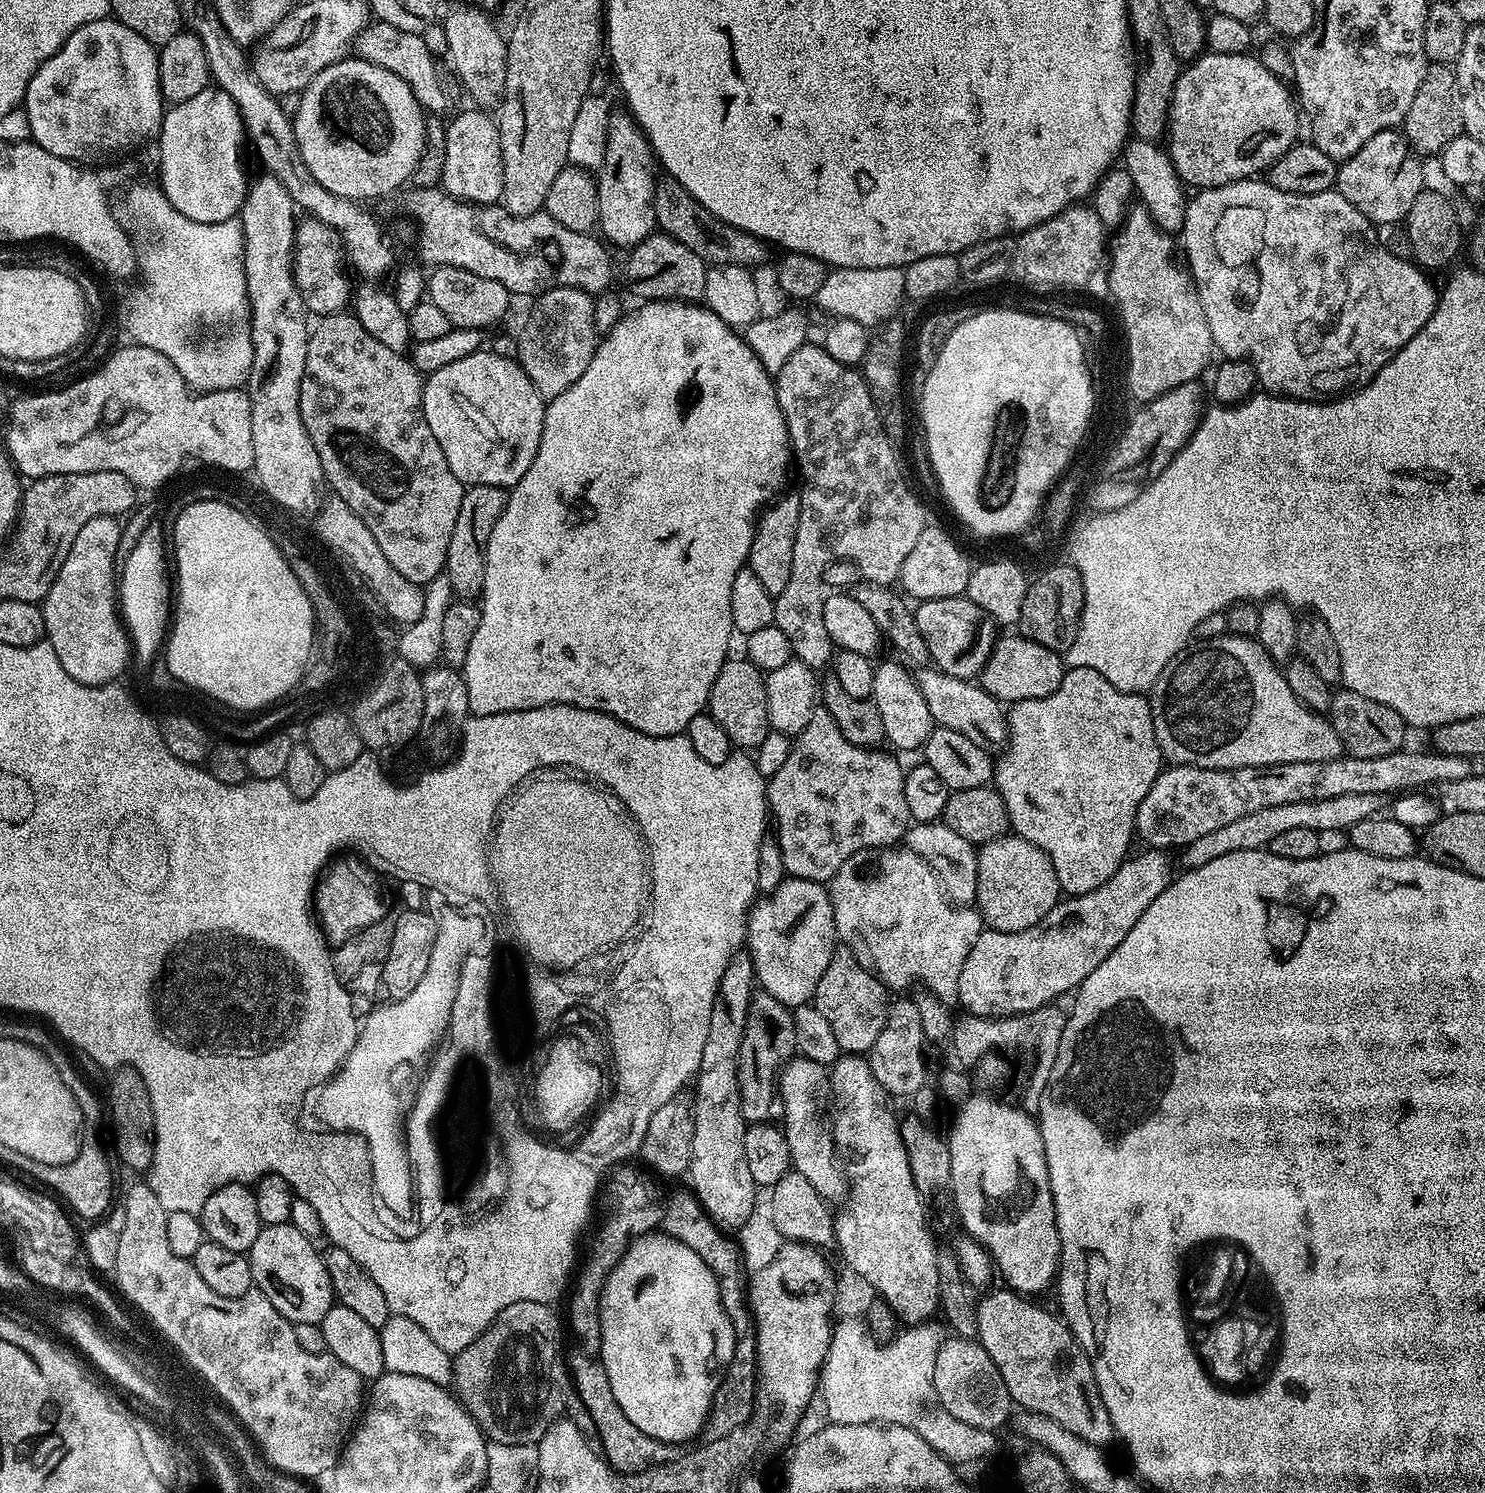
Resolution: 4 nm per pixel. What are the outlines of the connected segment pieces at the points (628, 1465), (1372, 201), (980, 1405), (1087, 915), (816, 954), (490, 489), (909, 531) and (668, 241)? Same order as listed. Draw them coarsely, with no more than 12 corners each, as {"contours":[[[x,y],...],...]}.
{"contours":[[[571,1357],[574,1396],[613,1472],[673,1460],[673,1445],[642,1434],[614,1402],[599,1359]],[[1399,131],[1337,167],[1334,188],[1369,225],[1400,224],[1426,188]],[[945,1339],[940,1404],[966,1426],[1000,1430],[1014,1412],[979,1339]],[[1149,847],[1032,928],[981,931],[955,999],[1007,1018],[1075,993],[1173,882]],[[788,876],[748,909],[755,983],[793,1010],[837,944],[819,880]],[[465,487],[444,563],[461,600],[484,591],[484,551],[507,488]],[[855,367],[775,373],[800,513],[774,623],[827,669],[824,571],[895,585],[926,526]],[[659,230],[627,253],[641,301],[700,302],[709,265]]]}

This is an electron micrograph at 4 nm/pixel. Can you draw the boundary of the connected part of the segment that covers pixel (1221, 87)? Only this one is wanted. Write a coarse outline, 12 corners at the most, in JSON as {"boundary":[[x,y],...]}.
{"boundary":[[1205,51],[1168,104],[1181,181],[1267,173],[1294,96],[1252,54]]}

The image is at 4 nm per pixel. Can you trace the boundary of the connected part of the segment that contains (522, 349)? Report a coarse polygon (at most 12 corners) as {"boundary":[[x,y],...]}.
{"boundary":[[535,297],[518,332],[521,370],[545,402],[570,390],[598,333],[593,297]]}

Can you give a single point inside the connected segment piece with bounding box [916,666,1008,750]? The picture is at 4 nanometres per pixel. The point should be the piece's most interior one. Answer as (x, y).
(957, 704)

